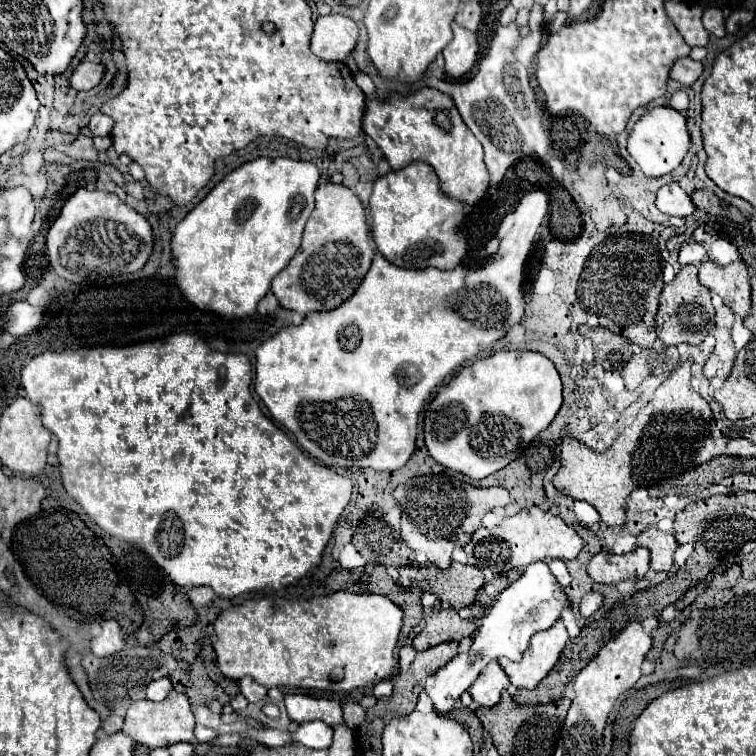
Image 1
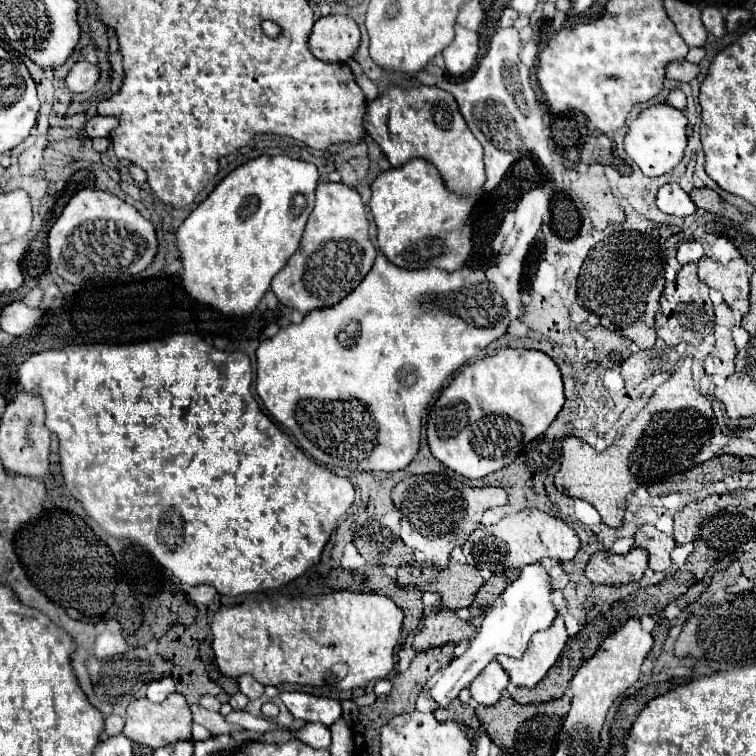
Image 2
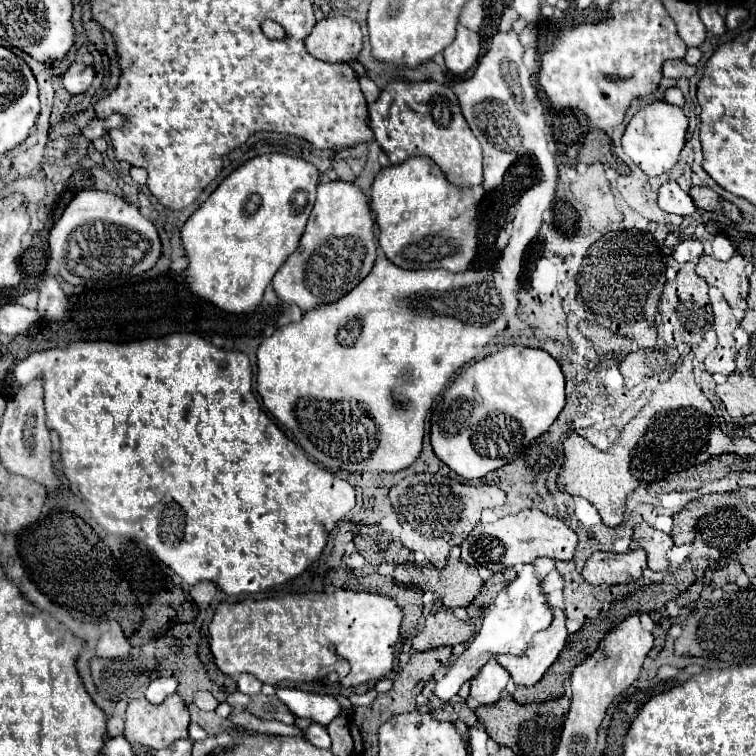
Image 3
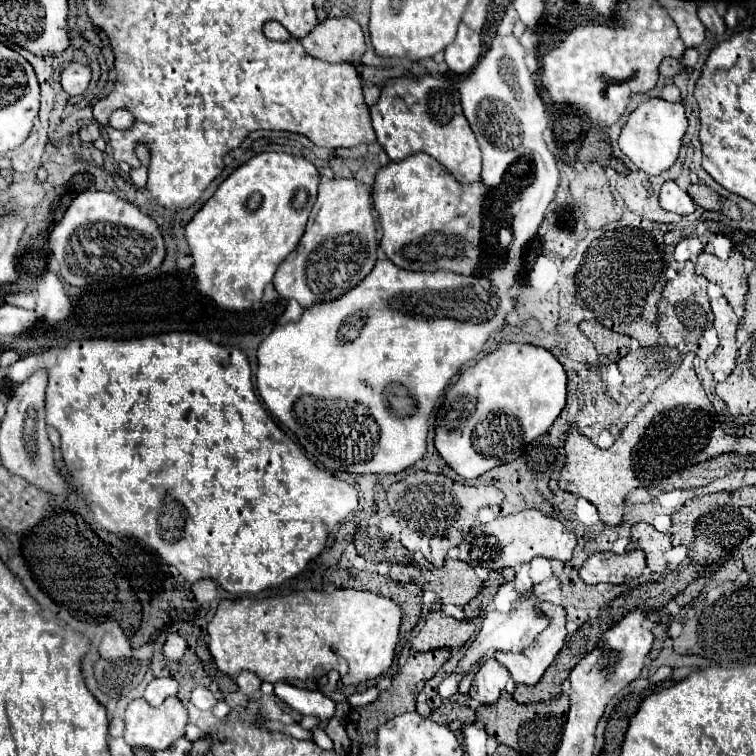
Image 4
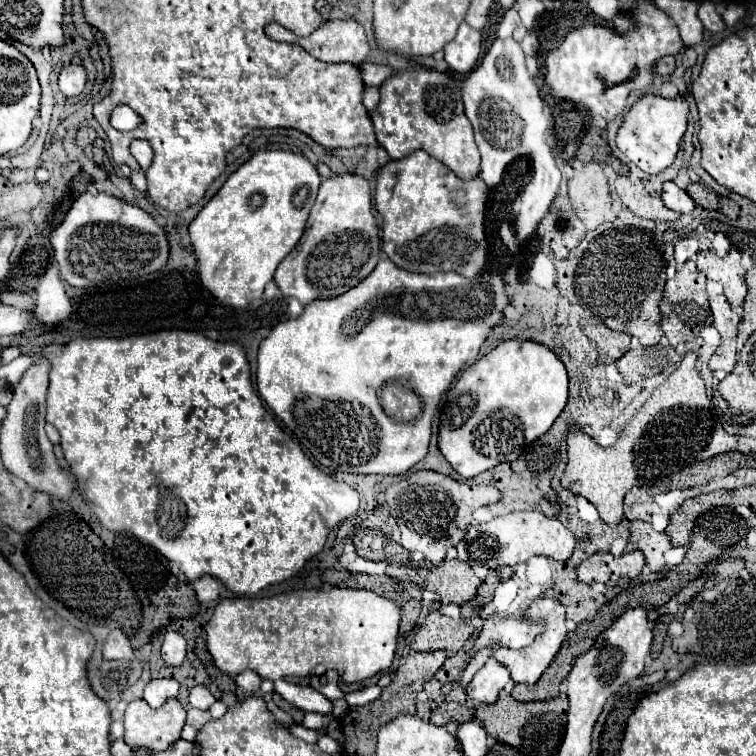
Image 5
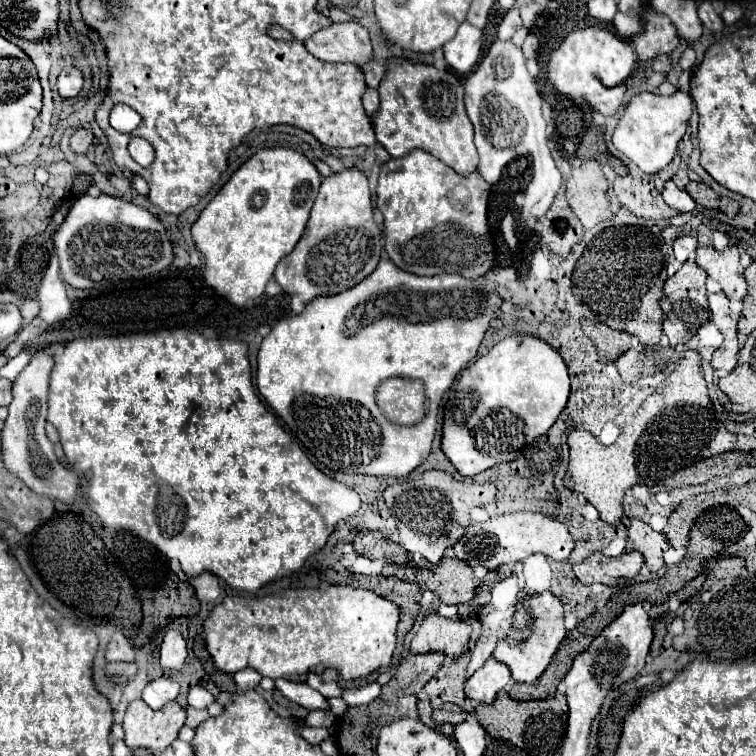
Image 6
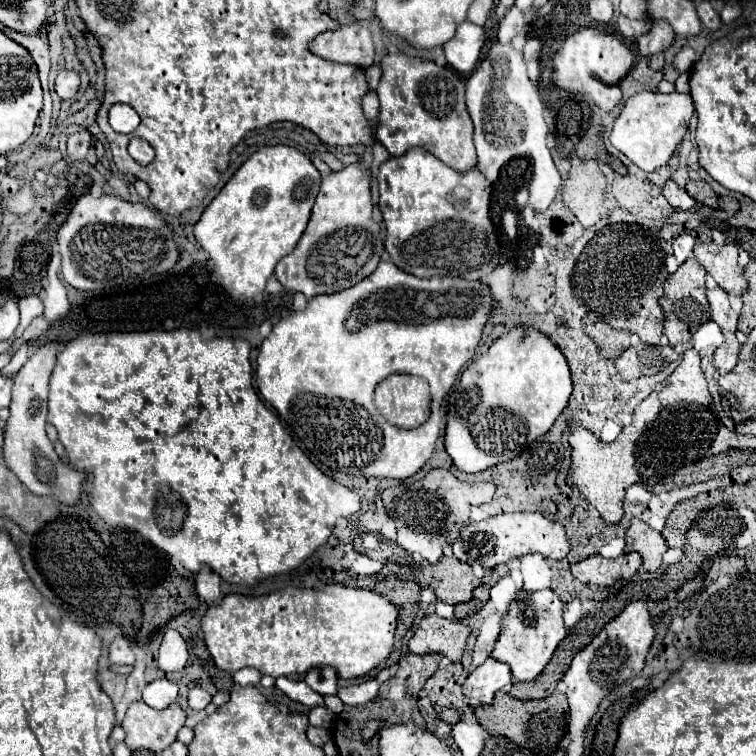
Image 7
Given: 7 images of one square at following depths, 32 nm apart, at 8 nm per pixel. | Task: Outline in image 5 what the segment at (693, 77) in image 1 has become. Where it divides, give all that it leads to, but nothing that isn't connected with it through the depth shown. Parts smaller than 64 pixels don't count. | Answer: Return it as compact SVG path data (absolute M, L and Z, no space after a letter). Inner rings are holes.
M664 56L664 58L656 64L656 72L658 72L660 76L670 76L674 70L676 70L676 60L674 60L674 56Z

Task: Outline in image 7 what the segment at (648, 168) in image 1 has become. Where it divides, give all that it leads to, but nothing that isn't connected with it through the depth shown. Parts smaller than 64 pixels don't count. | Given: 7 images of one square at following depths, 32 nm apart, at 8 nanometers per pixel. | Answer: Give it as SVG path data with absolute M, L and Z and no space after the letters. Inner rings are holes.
M638 92L624 104L620 116L616 118L614 130L610 134L610 142L636 166L640 166L646 172L654 172L664 164L668 164L668 160L672 158L676 146L680 144L680 140L688 130L688 122L692 114L694 114L694 104L690 94Z

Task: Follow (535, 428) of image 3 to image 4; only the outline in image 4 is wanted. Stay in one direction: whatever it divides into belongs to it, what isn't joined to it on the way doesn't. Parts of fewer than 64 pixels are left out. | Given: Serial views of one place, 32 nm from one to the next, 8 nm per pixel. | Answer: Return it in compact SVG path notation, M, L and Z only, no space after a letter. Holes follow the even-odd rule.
M504 344L504 346L500 346L500 350L496 350L492 354L486 354L474 366L462 370L458 382L452 384L450 390L446 390L446 398L444 398L442 406L436 410L436 424L434 424L434 446L436 446L436 452L462 478L478 478L478 476L482 476L484 472L488 472L488 470L492 470L496 466L502 466L502 464L508 464L508 462L516 460L522 454L522 448L526 444L530 444L534 438L538 438L538 436L542 436L542 434L548 432L548 428L552 426L552 422L562 412L564 404L566 404L566 374L564 374L562 364L548 350L544 350L544 348L536 348L536 346L530 346L530 344Z

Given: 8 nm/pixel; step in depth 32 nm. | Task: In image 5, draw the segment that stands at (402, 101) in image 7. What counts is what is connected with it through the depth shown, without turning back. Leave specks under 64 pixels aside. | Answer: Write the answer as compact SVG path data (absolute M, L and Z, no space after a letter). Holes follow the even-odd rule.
M420 68L402 70L380 86L380 104L370 112L378 144L392 160L406 158L414 150L424 150L446 164L458 178L472 180L480 172L480 152L472 126L464 114L458 82L442 72Z

